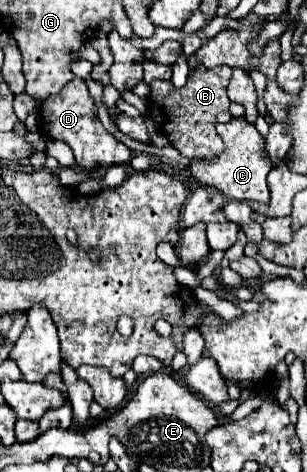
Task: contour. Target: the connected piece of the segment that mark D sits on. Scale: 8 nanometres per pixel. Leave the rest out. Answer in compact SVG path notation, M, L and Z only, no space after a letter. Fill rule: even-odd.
M73 78L59 94L41 102L41 130L53 140L63 140L65 144L69 144L75 154L77 166L87 172L95 168L109 168L115 164L127 164L131 158L131 150L101 126L93 110L95 104L87 92L87 84L81 78Z

